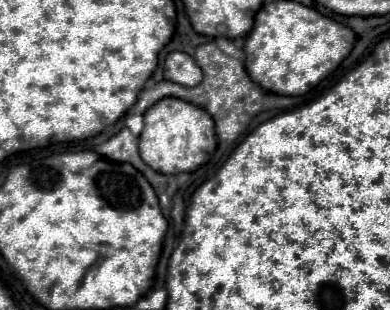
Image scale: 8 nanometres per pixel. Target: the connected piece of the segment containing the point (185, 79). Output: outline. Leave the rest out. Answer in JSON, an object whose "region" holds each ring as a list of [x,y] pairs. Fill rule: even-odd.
{"region":[[[173,51],[165,59],[165,79],[183,87],[195,87],[201,83],[203,73],[193,61],[193,57],[183,51]]]}

